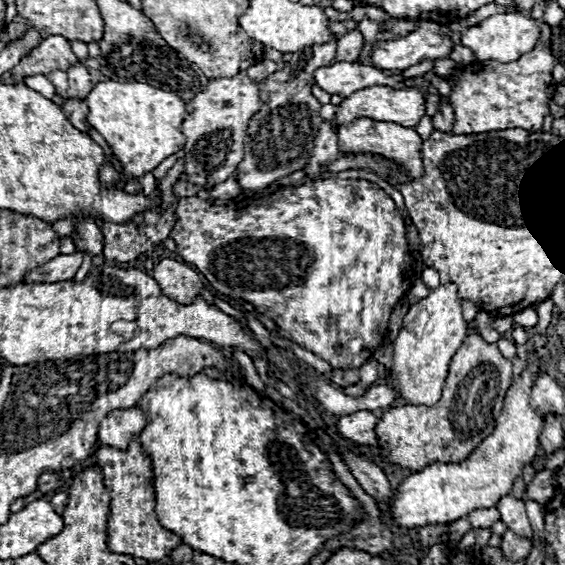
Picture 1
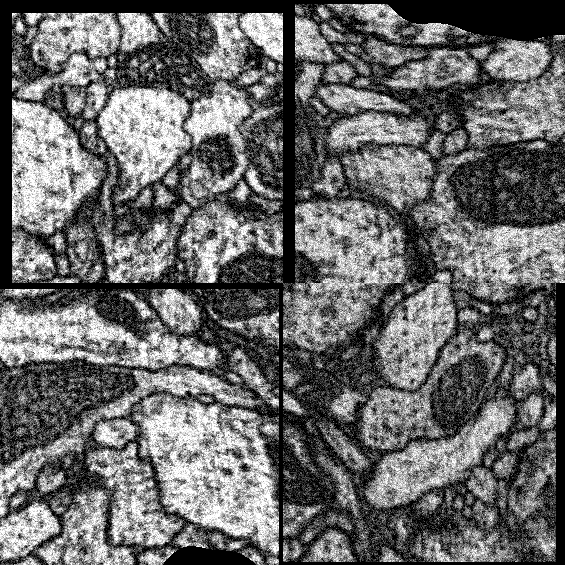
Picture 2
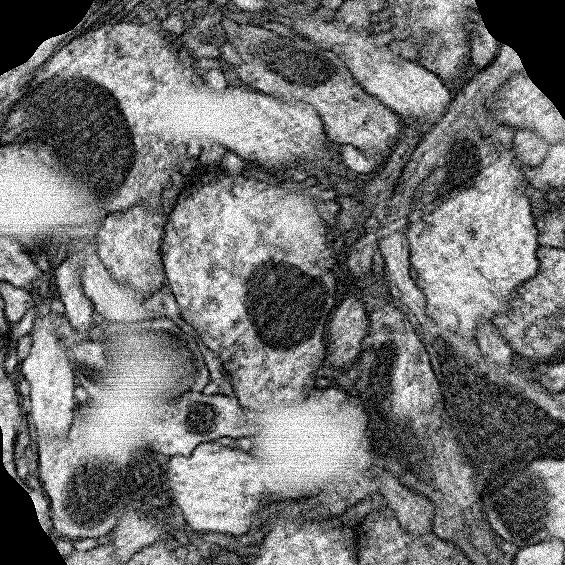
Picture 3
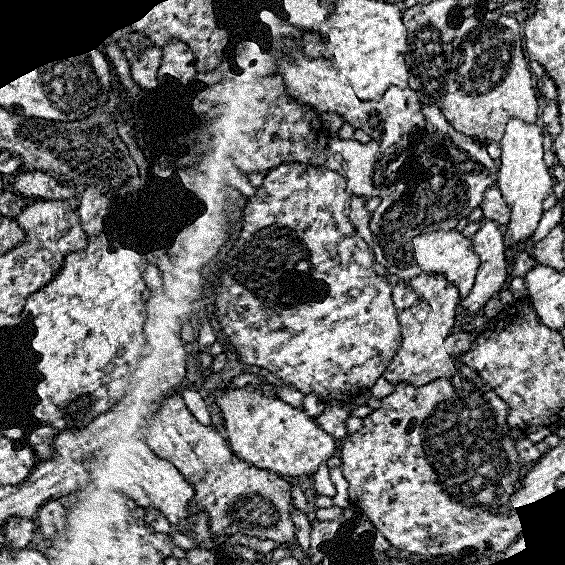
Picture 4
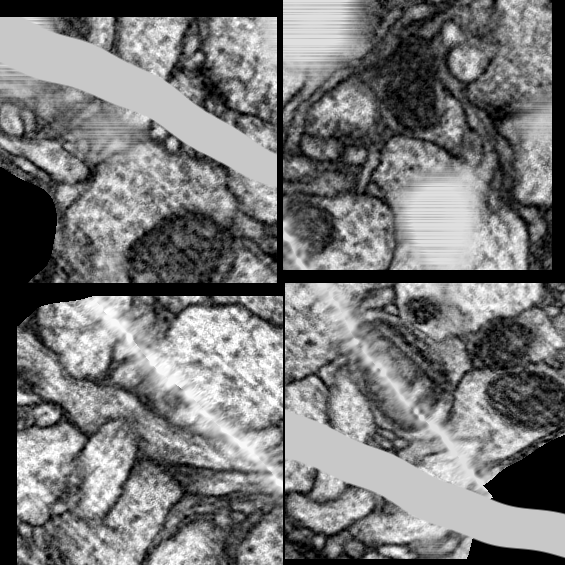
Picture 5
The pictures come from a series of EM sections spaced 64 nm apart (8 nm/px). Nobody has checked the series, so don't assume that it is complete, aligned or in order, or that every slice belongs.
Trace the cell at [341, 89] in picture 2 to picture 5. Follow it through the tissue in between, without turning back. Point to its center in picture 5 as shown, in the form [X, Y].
[321, 517]

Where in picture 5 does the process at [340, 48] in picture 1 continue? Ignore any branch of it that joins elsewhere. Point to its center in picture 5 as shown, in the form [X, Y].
[417, 448]

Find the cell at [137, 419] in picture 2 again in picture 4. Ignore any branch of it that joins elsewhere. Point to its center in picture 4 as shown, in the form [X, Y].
[80, 333]

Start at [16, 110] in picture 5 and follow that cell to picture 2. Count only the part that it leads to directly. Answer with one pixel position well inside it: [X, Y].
[529, 378]

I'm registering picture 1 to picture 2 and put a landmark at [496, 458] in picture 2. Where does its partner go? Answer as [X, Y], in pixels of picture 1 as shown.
[525, 483]

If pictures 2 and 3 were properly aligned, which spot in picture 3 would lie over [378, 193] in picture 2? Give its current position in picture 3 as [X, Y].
[153, 257]

